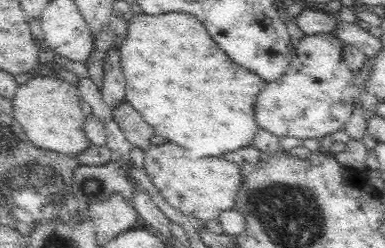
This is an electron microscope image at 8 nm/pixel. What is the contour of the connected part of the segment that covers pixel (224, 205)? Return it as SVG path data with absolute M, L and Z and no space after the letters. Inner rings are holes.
M174 143L150 147L145 152L142 168L168 204L190 219L202 222L216 219L222 212L234 209L234 197L238 195L238 189L242 185L240 168L235 163L223 157L194 159Z

